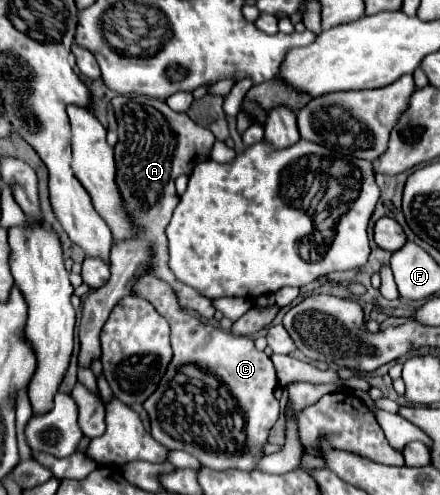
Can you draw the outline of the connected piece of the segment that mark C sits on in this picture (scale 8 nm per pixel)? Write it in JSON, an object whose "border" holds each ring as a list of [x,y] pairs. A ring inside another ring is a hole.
{"border":[[[151,274],[137,280],[135,294],[151,302],[153,308],[171,326],[173,358],[157,390],[143,402],[143,408],[151,420],[153,438],[169,450],[183,450],[193,454],[201,466],[213,470],[253,470],[255,462],[263,456],[263,444],[267,442],[269,430],[279,418],[279,402],[273,396],[273,390],[277,388],[277,375],[271,358],[265,352],[259,352],[251,338],[225,332],[219,327],[201,322],[191,314],[185,314],[179,308],[171,288],[161,284],[161,280]]]}

